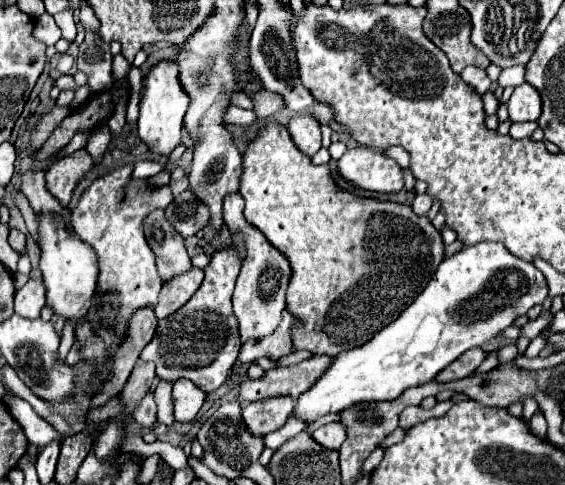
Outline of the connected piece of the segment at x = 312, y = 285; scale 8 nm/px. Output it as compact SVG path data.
M280 122L260 126L258 134L250 140L242 156L240 194L246 200L246 220L262 230L290 260L292 278L286 290L286 308L300 320L294 332L296 350L336 356L362 346L414 302L444 258L442 236L426 218L418 218L406 204L364 198L338 188L330 166L314 166L312 160L296 148L286 126Z

